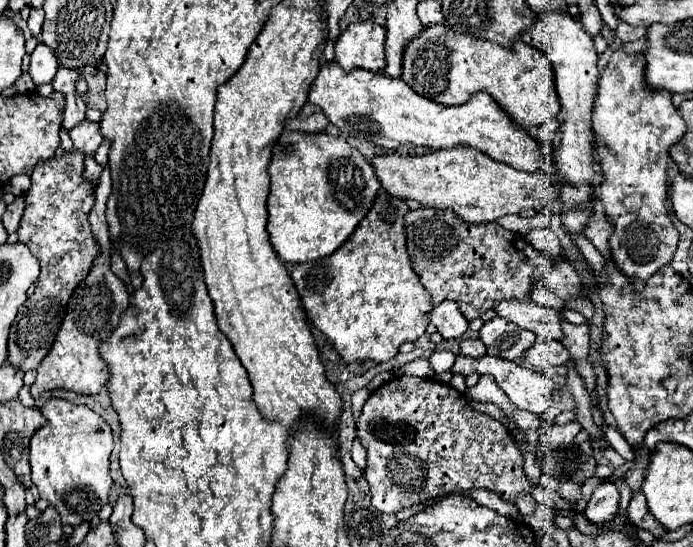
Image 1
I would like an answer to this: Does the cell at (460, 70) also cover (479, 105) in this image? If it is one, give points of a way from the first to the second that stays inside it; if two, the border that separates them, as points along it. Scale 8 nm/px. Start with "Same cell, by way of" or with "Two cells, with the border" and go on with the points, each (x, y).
Two cells, with the border (432, 101), (448, 106), (463, 105), (471, 97), (487, 92), (497, 102), (497, 105), (507, 113), (514, 124)

